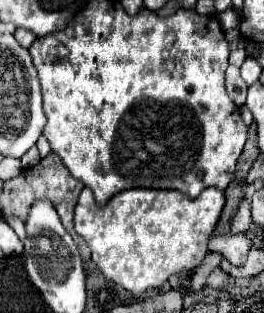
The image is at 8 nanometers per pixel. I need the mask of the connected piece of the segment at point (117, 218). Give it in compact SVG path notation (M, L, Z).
M85 187L75 205L75 231L87 241L91 249L91 259L97 269L111 279L113 283L125 287L133 295L141 295L147 289L161 287L171 275L181 271L191 271L203 263L207 251L207 241L219 221L221 209L225 205L223 191L211 187L205 189L199 197L189 199L181 191L161 191L161 189L127 189L113 199L105 207L97 207L93 193Z

